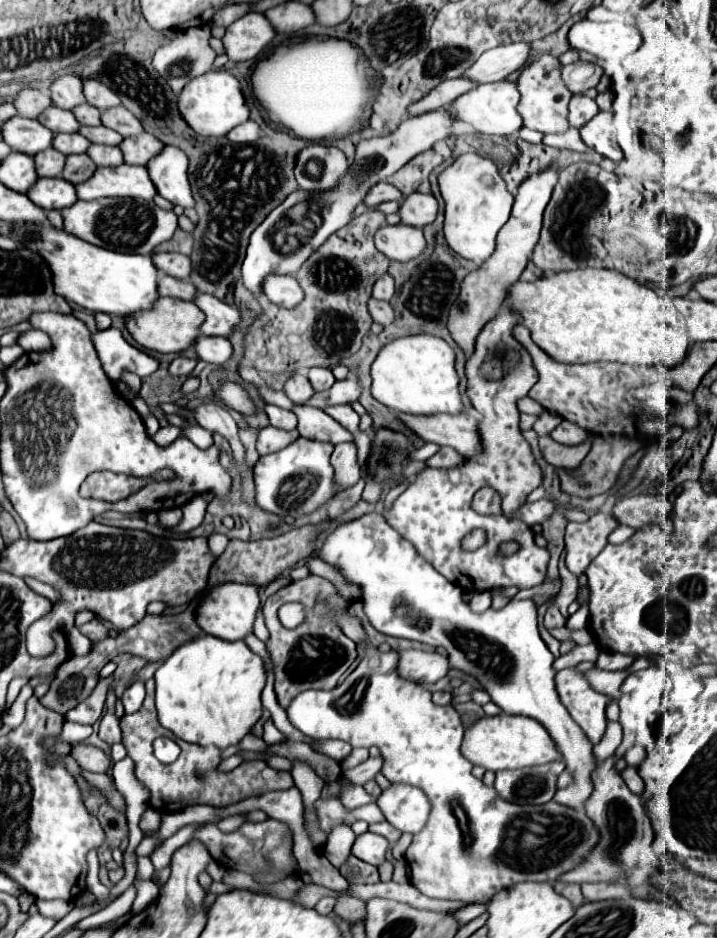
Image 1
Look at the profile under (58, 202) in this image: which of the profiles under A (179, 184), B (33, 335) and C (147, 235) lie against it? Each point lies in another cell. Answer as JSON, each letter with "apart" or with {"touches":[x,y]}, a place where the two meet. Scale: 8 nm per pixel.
{"A":"apart","B":"apart","C":{"touches":[70,205]}}

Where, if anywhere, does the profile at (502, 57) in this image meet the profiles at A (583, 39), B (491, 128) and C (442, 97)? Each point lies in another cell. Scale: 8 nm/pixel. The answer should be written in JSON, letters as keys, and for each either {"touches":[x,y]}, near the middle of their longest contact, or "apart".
{"A":"apart","B":{"touches":[492,82]},"C":{"touches":[471,79]}}

